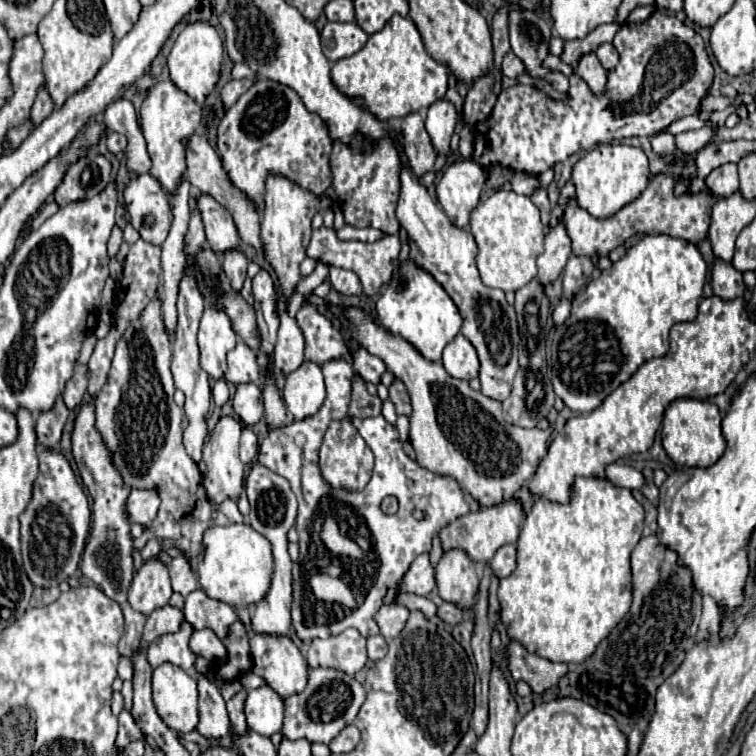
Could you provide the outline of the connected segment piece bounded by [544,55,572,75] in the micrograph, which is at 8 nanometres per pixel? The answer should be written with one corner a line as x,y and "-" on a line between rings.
548,55
548,57
546,57
546,61
544,61
544,65
546,65
548,69
558,69
558,71
562,71
564,75
570,75
570,73
572,73
570,65
562,63
562,61
560,61
560,57
554,57
554,55

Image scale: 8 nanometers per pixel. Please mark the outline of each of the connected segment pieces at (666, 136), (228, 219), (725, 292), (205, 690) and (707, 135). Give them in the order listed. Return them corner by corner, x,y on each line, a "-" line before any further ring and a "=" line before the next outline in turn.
662,131
662,133
656,133
650,137
652,141
652,149
658,153
658,155
666,155
666,153
672,153
674,151
674,135
=
200,195
198,207
204,219
208,245
216,255
224,255
232,249
242,249
242,239
238,237
238,229
226,207
216,203
210,195
=
716,259
714,269
712,269
712,291
722,301
732,301
732,299
744,297
746,285
744,285
742,273
736,271
730,263
=
198,673
196,679
200,693
200,723
196,727
198,733
206,739
222,739
230,735
230,719
220,689
210,679
=
702,127
698,131
684,131
676,135
676,147
682,149
684,153
694,153
702,149
706,143
710,143
712,137
714,137
714,131
710,127

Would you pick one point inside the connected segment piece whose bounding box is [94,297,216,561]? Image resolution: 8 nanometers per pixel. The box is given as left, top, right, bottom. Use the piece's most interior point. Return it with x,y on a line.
141,425

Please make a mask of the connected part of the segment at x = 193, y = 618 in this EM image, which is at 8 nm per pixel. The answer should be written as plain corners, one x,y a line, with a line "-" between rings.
192,591
184,603
184,619
196,629
212,629
218,639
226,639
230,625
238,621
234,609
222,601
210,599
204,591

